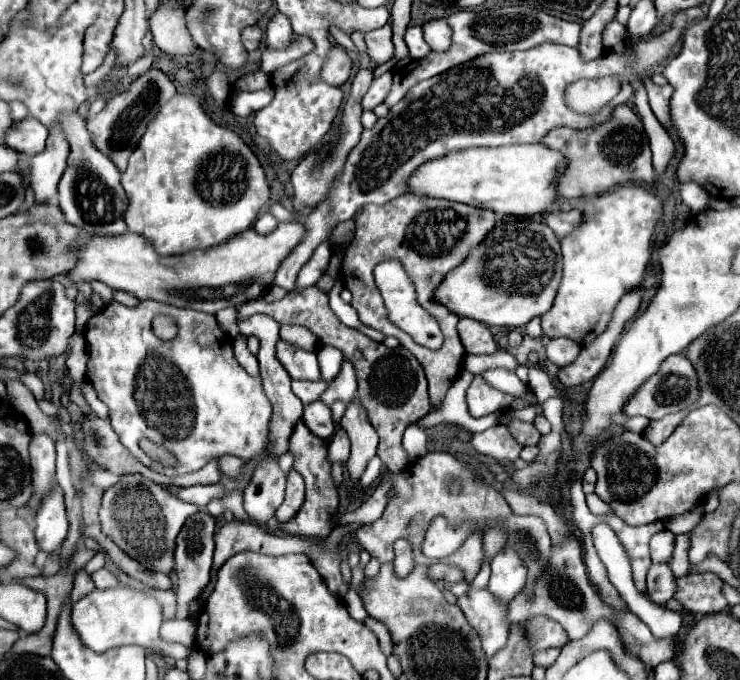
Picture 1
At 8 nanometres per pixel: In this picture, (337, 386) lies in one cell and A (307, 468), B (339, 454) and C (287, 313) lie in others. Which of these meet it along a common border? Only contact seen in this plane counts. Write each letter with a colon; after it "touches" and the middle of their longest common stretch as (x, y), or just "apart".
A: apart
B: apart
C: touches (355, 375)

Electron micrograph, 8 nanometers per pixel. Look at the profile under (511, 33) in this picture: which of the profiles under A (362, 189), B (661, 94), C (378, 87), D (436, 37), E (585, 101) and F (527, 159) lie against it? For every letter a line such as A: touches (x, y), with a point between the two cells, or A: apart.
A: touches (478, 57)
B: apart
C: touches (390, 87)
D: touches (450, 37)
E: apart
F: apart

